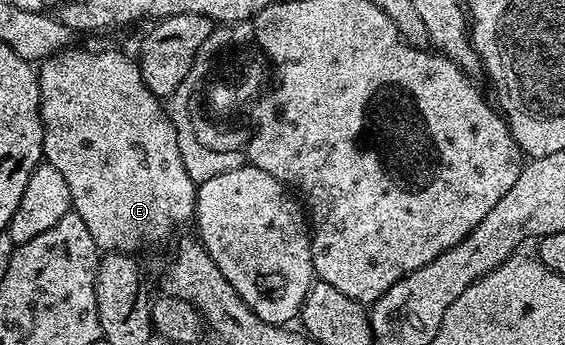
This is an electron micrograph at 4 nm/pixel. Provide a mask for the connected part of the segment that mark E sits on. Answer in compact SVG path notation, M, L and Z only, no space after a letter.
M71 45L41 60L36 74L42 110L42 154L45 162L51 163L64 176L64 181L68 181L71 208L80 217L80 221L88 225L88 233L92 233L92 241L98 248L106 253L112 251L134 253L141 243L164 242L173 233L177 223L186 223L189 219L191 222L195 218L198 188L192 181L192 177L188 177L188 169L184 169L184 161L180 161L178 134L172 125L170 114L166 112L163 100L150 92L148 85L142 79L142 70L131 56L129 59L122 51L93 51L90 47Z

